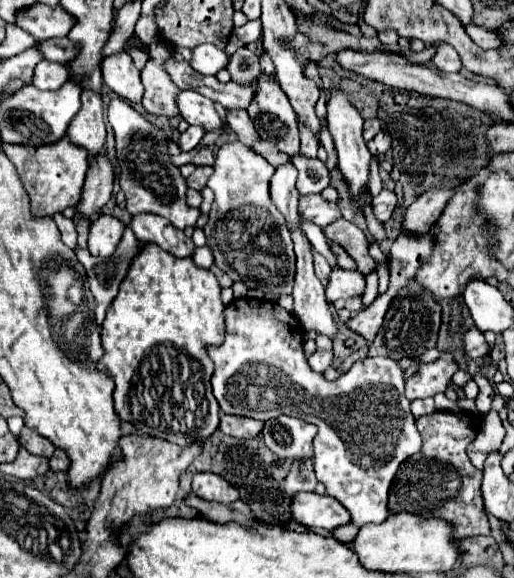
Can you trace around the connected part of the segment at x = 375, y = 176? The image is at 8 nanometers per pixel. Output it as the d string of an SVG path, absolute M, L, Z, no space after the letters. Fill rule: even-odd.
M372 156L370 161L370 179L368 183L369 193L374 197L383 189L383 182L379 173L380 163L377 156Z

